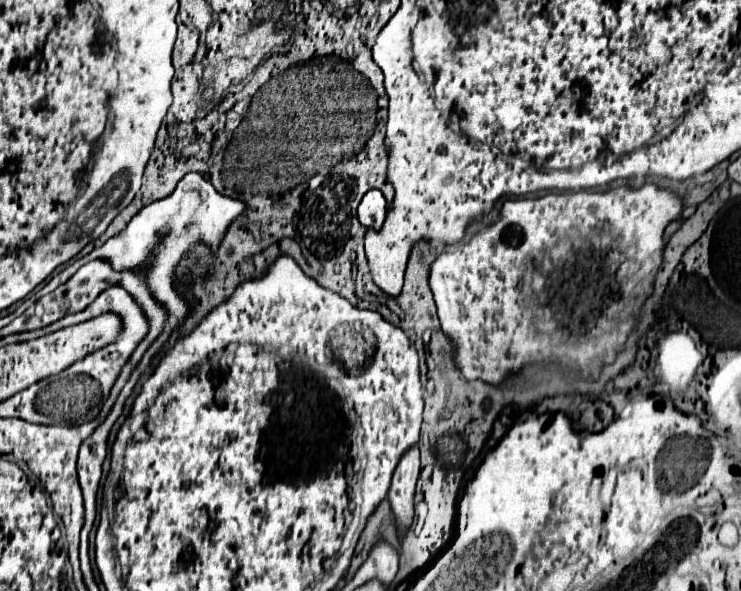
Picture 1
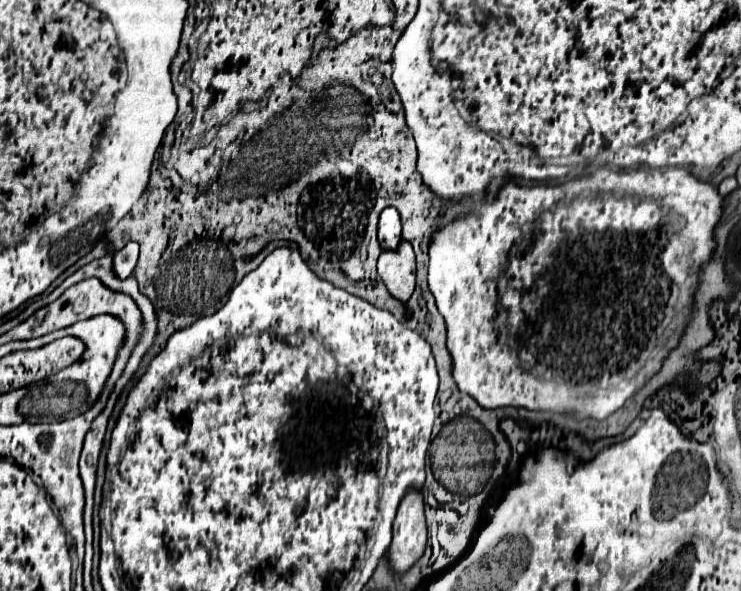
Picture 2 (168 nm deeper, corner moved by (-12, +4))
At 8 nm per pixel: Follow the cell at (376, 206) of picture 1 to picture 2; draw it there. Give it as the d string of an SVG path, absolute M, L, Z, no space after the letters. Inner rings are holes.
M386 207L382 209L380 217L378 217L378 241L382 245L382 249L396 249L396 245L400 243L400 215L394 207Z

